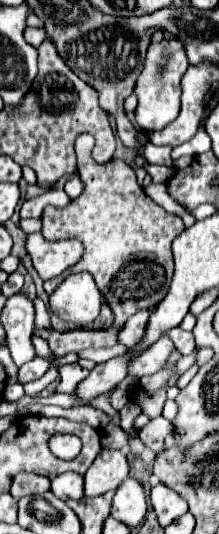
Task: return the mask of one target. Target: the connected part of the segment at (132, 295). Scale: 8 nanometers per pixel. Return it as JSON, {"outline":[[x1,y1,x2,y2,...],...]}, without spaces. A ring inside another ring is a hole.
{"outline":[[79,134,75,142,77,152,77,170,85,184,85,190,79,198,71,200,65,208,47,206,43,210,43,230,41,234,47,240,77,238,83,242,85,252,77,266,67,268,55,280,47,280,45,286,53,282,63,282,67,274,77,270,87,270,103,292,107,304,115,314,115,322,109,330,67,330,57,332,51,328,35,328,35,336,47,340,51,352,57,358,63,358,69,352,81,352,85,348,105,348,119,342,119,332,125,322,139,310,157,306,165,292,169,290,173,278,173,254,171,242,185,230,183,220,167,214,159,204,155,204,137,184,135,172,123,160,109,160,99,164,93,160,91,150,95,140,91,134]]}

